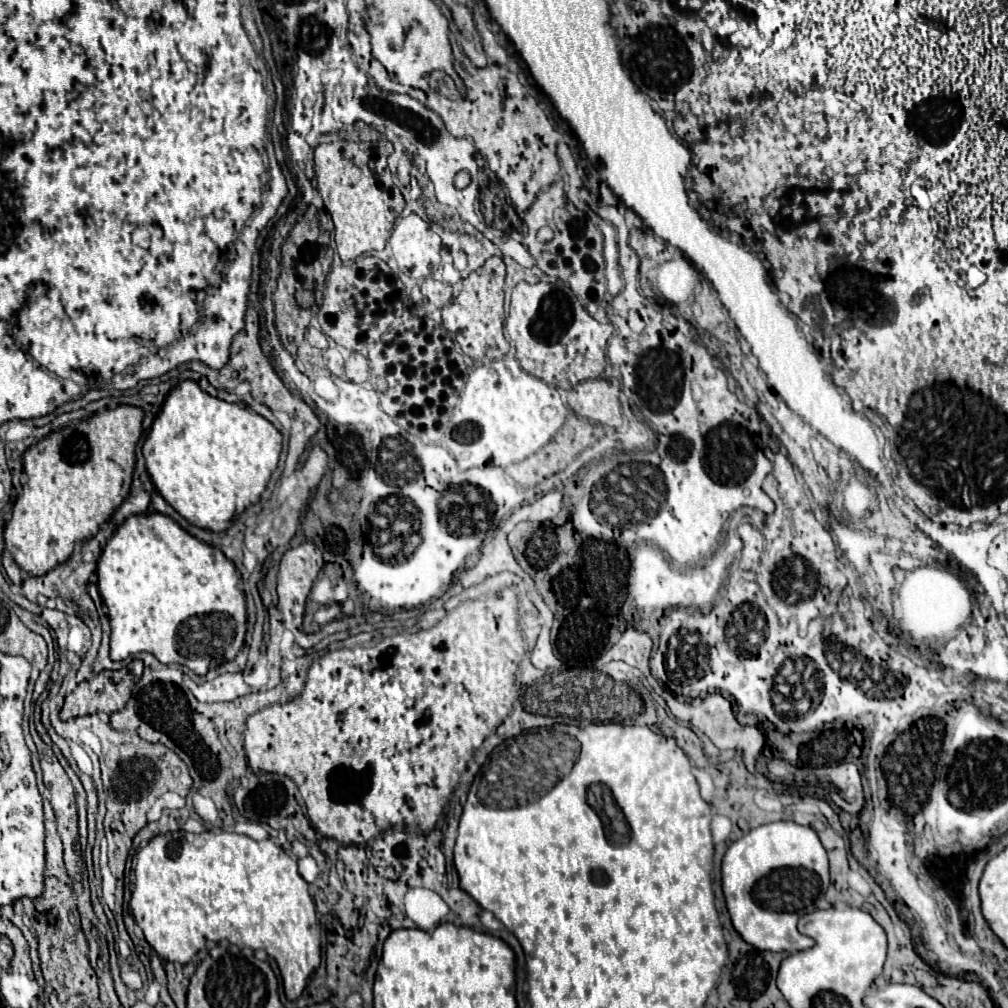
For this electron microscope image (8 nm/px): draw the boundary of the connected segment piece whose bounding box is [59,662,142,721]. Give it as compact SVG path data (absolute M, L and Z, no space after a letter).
M128 664L122 670L104 670L100 674L95 675L91 680L83 681L77 688L69 694L64 701L64 705L60 711L60 718L67 721L70 718L85 716L100 712L106 714L114 714L118 710L122 710L126 706L126 702L130 700L132 694L132 686L134 682L140 678L142 674L142 664Z

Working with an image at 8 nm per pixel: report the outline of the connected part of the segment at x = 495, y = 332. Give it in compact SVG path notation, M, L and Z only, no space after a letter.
M500 256L488 258L478 270L474 270L464 282L460 294L442 308L442 322L452 338L460 344L462 352L478 364L488 364L504 358L510 344L504 338L504 276L506 266Z

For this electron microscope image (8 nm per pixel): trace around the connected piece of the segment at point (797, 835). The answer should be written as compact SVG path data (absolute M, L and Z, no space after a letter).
M772 822L758 826L736 840L722 858L722 892L732 926L748 944L754 944L754 948L766 948L770 952L796 952L814 944L812 938L802 936L796 930L796 922L802 914L816 910L816 898L824 896L828 884L828 858L818 834L812 828L794 822Z

